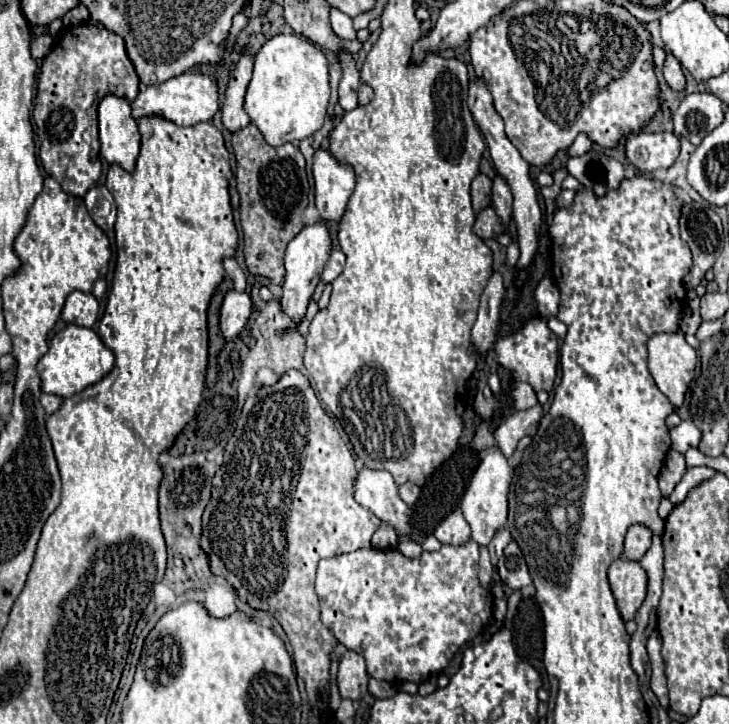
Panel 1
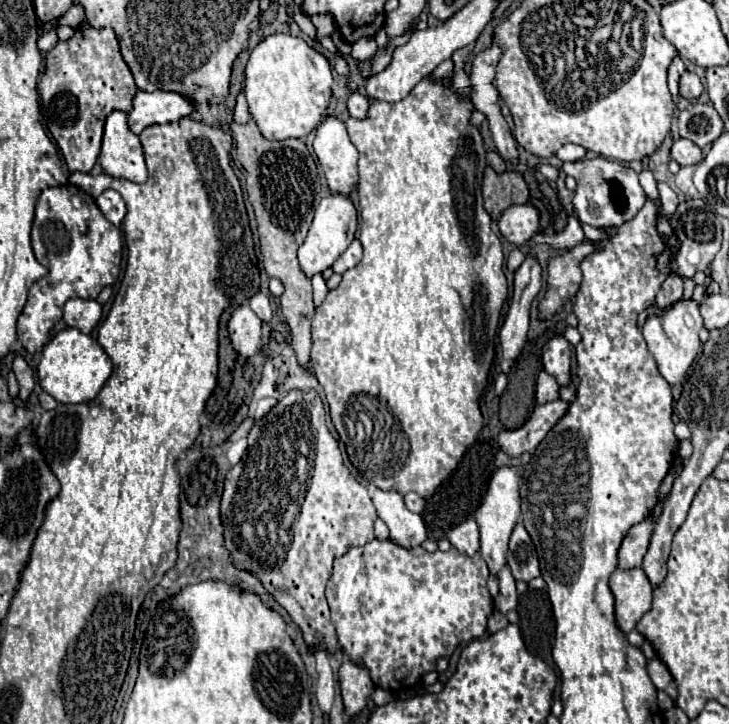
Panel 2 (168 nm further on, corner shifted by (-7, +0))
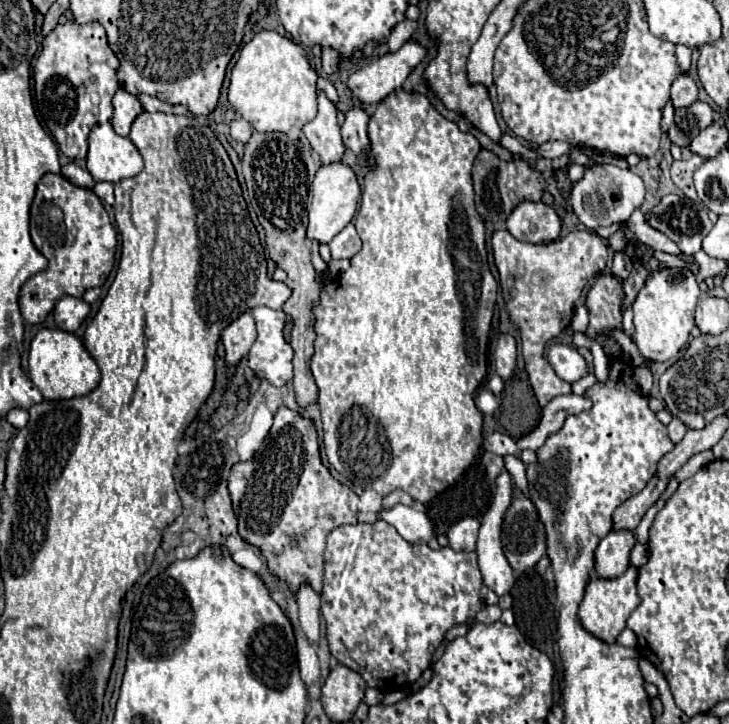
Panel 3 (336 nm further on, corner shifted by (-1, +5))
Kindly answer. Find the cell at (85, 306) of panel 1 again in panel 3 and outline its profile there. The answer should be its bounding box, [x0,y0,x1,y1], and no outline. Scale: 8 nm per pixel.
[55,296,89,332]

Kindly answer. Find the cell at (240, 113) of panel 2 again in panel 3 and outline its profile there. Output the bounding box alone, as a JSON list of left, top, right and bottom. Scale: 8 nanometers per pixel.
[231,118,253,144]

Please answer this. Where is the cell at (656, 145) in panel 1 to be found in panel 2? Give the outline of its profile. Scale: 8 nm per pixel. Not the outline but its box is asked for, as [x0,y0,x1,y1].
[671,139,701,165]

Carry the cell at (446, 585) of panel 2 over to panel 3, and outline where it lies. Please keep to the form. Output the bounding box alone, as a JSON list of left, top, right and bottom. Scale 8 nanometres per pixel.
[321,518,483,688]

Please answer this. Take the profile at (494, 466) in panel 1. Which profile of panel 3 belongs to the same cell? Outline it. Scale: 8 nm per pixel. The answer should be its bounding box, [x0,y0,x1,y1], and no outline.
[477,470,515,596]

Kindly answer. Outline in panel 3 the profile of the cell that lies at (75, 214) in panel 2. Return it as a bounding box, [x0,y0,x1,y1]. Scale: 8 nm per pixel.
[19,174,117,324]

